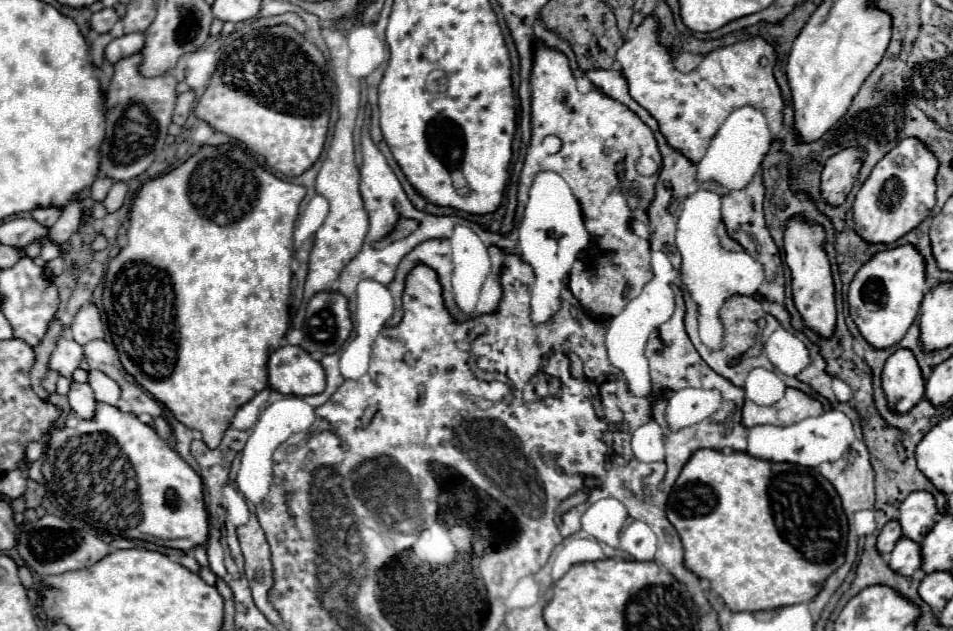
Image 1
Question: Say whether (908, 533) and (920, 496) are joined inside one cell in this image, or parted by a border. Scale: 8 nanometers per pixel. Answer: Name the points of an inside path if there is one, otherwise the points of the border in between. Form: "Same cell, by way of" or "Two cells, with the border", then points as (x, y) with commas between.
Same cell, by way of (903, 510)

